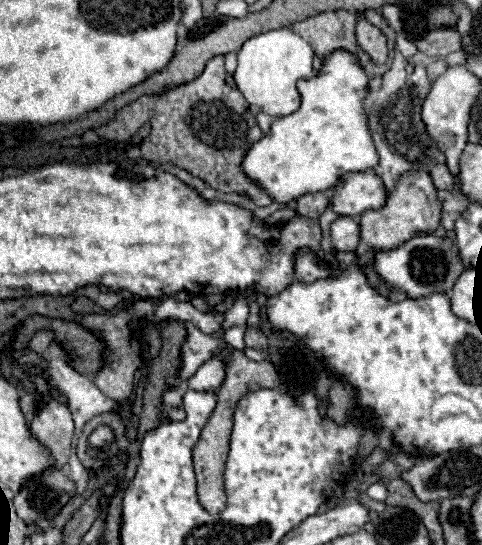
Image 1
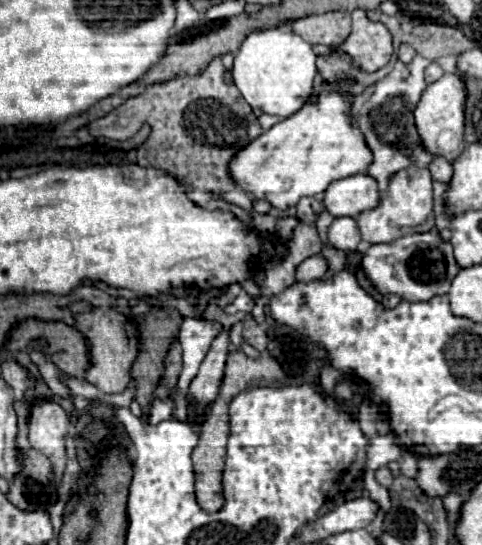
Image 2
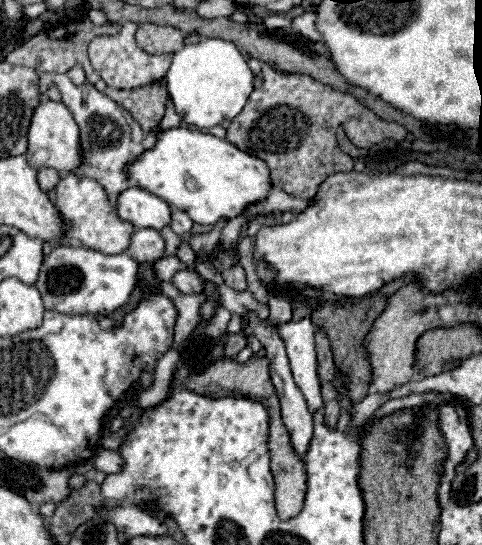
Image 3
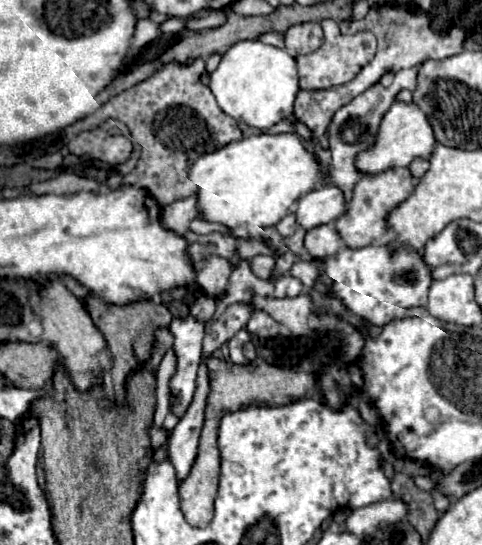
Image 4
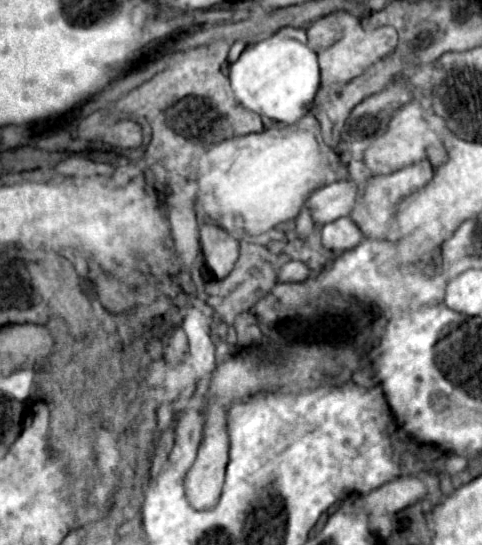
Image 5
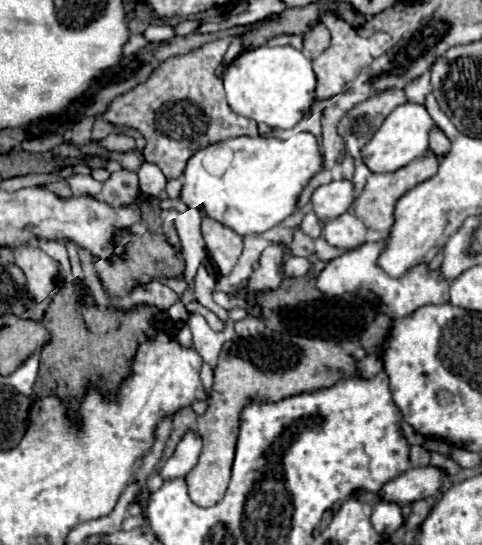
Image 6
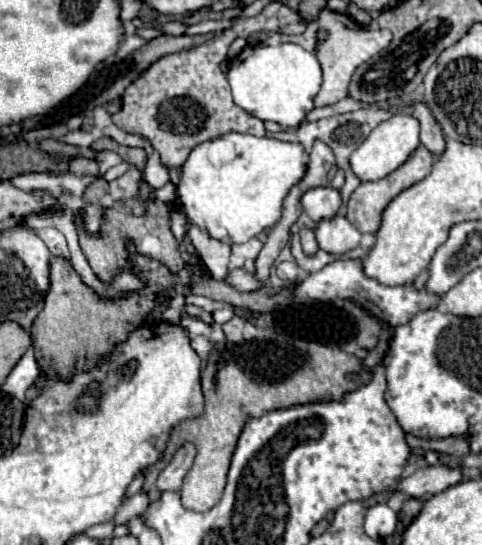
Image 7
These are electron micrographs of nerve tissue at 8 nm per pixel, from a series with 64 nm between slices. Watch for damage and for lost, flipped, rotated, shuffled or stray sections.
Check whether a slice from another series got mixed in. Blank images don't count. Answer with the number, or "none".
none

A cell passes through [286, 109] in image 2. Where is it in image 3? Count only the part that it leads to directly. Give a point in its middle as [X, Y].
[209, 81]

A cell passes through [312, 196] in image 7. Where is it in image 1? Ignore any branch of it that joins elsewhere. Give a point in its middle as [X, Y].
[355, 193]

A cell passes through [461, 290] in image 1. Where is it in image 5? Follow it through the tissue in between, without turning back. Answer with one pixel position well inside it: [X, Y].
[472, 293]

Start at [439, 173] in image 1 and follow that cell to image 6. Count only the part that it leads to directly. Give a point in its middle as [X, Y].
[440, 146]

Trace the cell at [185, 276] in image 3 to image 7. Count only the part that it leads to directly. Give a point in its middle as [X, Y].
[287, 271]

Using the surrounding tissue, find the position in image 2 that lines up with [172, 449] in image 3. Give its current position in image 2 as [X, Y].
[322, 439]

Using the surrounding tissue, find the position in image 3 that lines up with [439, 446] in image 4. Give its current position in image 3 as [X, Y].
[48, 446]

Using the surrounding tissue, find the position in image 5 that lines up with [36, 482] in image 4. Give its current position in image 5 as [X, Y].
[43, 464]

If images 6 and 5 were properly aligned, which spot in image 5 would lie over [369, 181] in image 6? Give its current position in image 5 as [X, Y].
[364, 185]

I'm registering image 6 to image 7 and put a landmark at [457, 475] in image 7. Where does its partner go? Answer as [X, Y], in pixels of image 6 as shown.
[462, 471]

